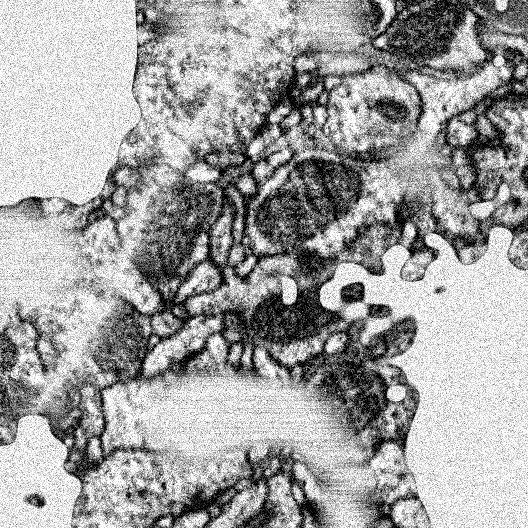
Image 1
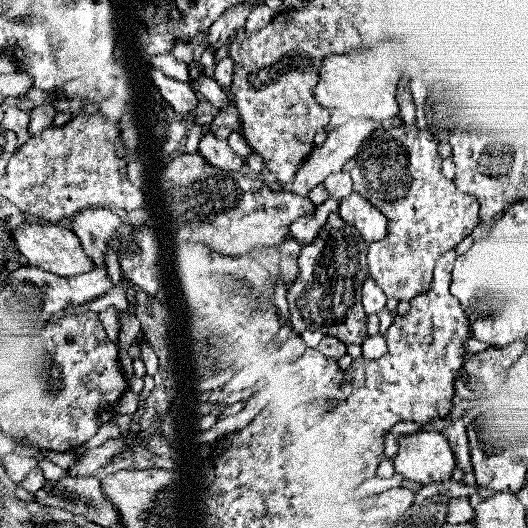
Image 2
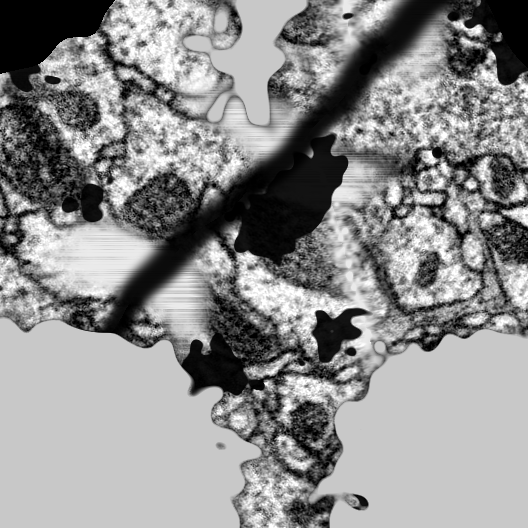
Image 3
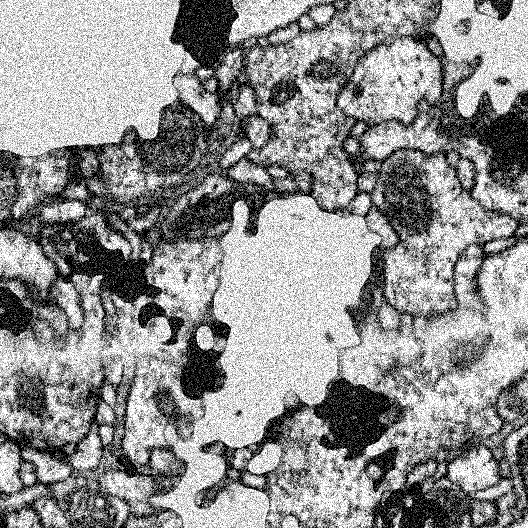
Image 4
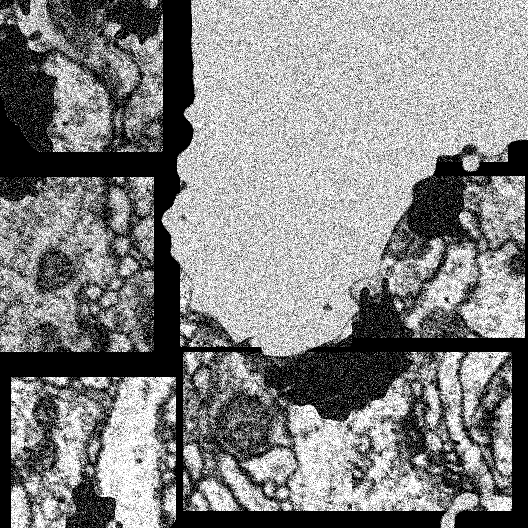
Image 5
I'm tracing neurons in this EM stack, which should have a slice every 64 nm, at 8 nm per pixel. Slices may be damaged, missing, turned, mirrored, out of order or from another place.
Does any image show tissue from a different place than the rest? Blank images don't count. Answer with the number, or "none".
none

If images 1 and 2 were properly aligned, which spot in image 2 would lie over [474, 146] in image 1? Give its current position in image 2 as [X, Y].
[109, 391]

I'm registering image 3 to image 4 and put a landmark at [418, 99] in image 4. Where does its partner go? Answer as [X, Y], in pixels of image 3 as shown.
[65, 224]

